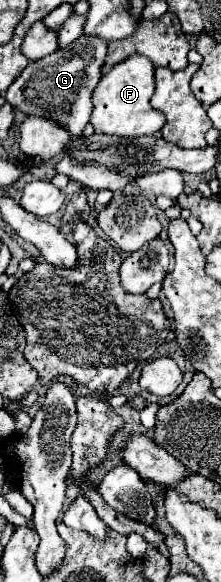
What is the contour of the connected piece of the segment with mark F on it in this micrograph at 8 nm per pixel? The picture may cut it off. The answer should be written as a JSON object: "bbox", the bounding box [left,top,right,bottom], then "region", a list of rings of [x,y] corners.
{"bbox":[90,55,166,137],"region":[[[132,55],[130,59],[116,63],[98,83],[92,93],[92,115],[90,123],[98,133],[118,135],[118,137],[142,137],[158,133],[166,117],[164,113],[152,109],[150,97],[154,93],[154,65],[142,55]]]}

